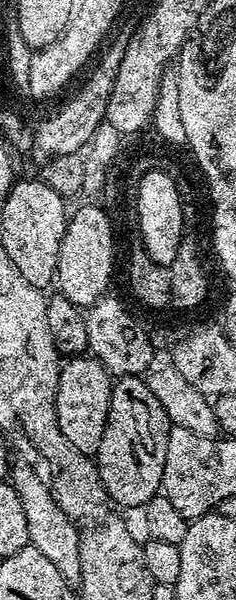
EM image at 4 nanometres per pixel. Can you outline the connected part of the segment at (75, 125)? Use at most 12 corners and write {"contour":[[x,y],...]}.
{"contour":[[123,48],[34,132],[43,157],[73,153],[104,122]]}

